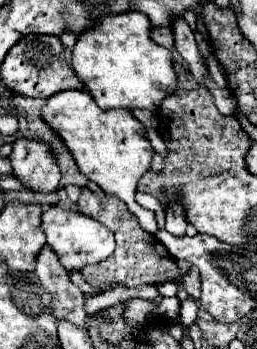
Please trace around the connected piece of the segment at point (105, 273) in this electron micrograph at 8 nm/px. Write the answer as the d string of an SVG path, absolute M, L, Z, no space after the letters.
M84 190L86 194L80 196L78 200L78 212L96 218L98 222L102 222L104 226L108 226L114 236L116 236L116 250L110 258L98 262L96 266L86 266L82 278L94 286L94 288L110 288L112 284L124 284L130 288L142 286L142 284L164 284L164 282L180 282L184 286L184 290L192 296L198 298L200 296L200 276L198 276L198 268L192 266L188 270L188 274L182 274L178 268L178 262L168 254L168 250L156 240L154 234L148 234L146 230L142 230L142 226L138 224L138 218L126 208L126 204L114 196L114 194L96 194L90 190Z

